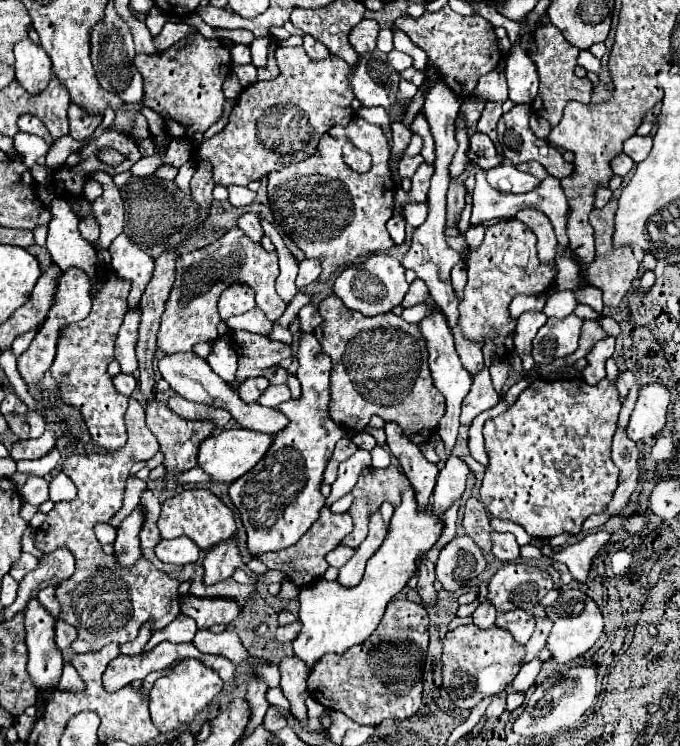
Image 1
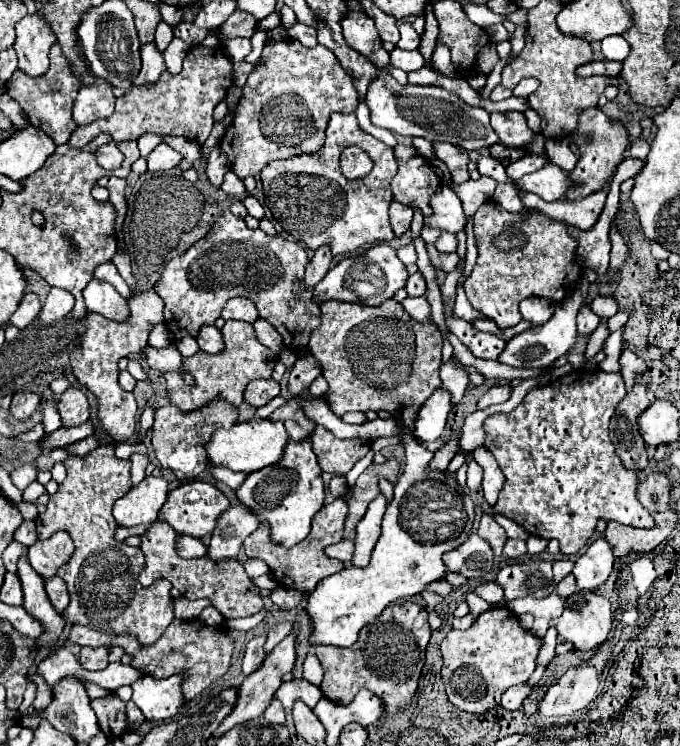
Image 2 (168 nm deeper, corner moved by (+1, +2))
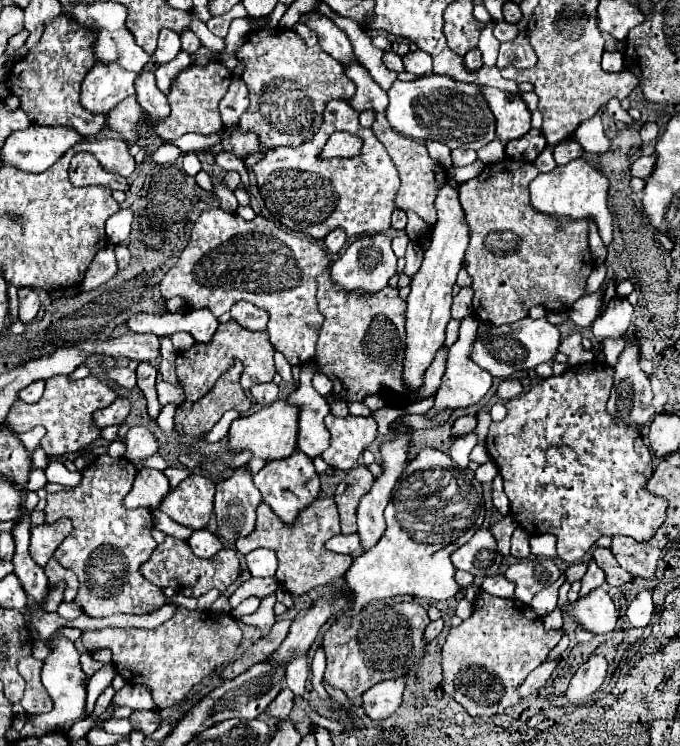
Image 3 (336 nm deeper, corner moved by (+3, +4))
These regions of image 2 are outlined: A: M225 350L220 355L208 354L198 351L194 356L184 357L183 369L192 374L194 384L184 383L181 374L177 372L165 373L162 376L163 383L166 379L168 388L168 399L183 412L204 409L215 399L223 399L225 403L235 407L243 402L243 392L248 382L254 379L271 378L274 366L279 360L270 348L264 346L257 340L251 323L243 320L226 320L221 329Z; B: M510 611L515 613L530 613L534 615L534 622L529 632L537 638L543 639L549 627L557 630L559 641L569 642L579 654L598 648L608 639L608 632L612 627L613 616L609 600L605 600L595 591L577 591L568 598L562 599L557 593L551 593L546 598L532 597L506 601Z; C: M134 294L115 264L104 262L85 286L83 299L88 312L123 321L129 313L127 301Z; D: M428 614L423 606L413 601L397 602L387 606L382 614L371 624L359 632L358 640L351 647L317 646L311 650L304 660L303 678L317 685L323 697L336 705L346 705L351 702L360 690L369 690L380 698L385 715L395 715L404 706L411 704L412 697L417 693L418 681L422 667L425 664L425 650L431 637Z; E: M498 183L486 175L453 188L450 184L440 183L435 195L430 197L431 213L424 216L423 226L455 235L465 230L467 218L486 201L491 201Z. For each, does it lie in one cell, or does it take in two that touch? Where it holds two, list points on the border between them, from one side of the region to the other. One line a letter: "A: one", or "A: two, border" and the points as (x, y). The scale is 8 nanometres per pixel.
A: one
B: two, border (563, 599), (562, 611), (549, 622), (550, 625)
C: two, border (92, 277), (98, 277), (107, 281), (127, 300)
D: two, border (314, 650), (322, 671), (322, 677), (318, 685)
E: two, border (453, 188), (461, 203), (467, 217)

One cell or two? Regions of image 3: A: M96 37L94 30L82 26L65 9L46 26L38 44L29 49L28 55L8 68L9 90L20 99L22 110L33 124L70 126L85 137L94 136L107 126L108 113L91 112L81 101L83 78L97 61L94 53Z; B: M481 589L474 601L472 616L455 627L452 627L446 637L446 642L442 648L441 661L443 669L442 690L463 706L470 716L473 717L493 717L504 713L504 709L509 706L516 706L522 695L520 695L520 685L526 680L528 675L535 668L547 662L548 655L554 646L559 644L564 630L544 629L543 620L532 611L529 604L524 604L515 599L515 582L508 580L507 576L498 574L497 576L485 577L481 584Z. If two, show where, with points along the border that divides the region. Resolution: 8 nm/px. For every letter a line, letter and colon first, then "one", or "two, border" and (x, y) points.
A: one
B: two, border (480, 589), (484, 589), (498, 597), (514, 598)

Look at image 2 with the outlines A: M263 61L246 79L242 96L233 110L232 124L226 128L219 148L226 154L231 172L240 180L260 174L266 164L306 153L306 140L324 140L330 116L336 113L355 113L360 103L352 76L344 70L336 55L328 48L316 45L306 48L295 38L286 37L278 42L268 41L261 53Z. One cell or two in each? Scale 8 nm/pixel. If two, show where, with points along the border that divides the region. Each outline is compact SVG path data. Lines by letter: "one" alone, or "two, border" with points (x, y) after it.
A: one

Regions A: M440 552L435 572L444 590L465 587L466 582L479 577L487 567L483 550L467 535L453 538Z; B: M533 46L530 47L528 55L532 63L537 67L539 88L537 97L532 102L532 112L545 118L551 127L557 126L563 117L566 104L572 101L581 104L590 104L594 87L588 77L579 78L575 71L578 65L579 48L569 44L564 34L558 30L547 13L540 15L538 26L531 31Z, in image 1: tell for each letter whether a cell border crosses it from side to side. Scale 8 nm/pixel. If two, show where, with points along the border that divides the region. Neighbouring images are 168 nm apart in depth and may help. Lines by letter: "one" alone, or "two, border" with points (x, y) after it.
A: one
B: one

